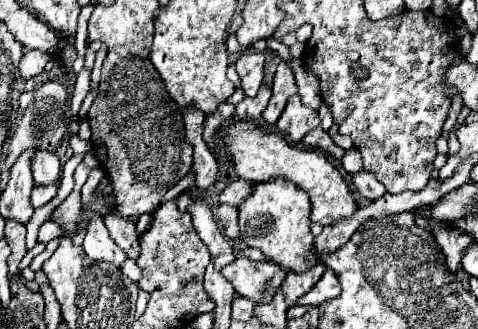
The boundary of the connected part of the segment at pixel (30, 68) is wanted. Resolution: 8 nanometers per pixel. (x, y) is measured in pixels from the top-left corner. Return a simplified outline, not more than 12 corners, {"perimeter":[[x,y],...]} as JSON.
{"perimeter":[[26,51],[18,67],[22,79],[42,73],[50,55]]}

